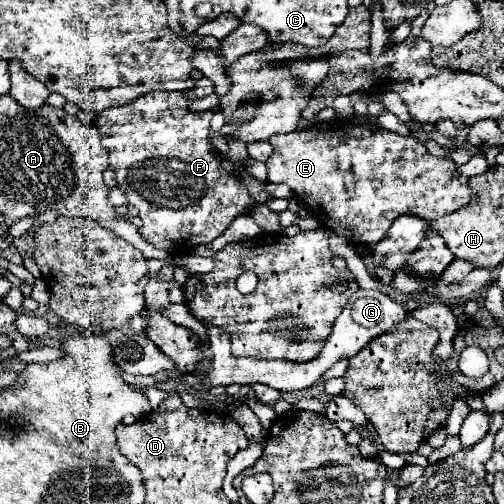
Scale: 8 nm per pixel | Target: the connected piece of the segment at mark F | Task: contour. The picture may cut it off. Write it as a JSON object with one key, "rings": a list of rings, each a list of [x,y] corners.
{"rings":[[[153,90],[146,95],[136,99],[131,104],[127,104],[121,107],[109,108],[98,114],[95,119],[95,125],[101,135],[101,144],[110,152],[110,166],[112,166],[112,172],[116,176],[116,182],[118,182],[118,188],[128,196],[128,204],[132,204],[134,208],[138,208],[138,216],[142,218],[142,228],[138,230],[140,236],[150,242],[154,248],[158,250],[166,250],[170,254],[188,254],[194,246],[198,244],[210,244],[214,238],[218,238],[232,222],[234,218],[246,214],[248,210],[252,210],[254,206],[258,204],[268,204],[272,200],[272,196],[268,194],[268,182],[260,182],[256,180],[242,164],[236,164],[228,158],[224,158],[220,152],[214,150],[212,142],[210,142],[210,119],[214,116],[214,110],[204,110],[204,112],[192,112],[188,109],[188,99],[185,92],[181,91],[161,91]]]}

